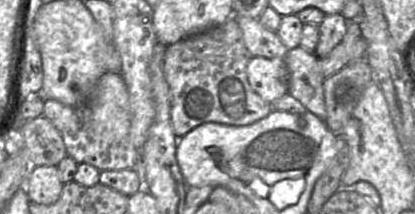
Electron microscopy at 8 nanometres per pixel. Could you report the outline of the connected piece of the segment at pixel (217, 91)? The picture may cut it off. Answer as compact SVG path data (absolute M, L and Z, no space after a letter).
M234 16L166 46L163 73L169 86L171 125L177 140L206 122L244 126L271 112L272 105L264 101L248 82L246 69L251 57Z

